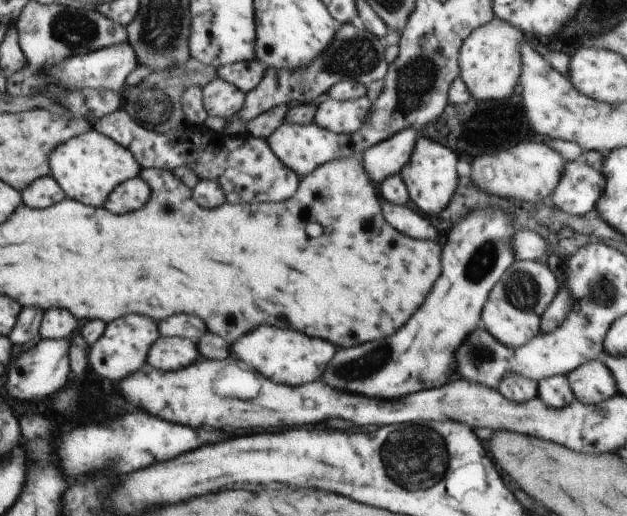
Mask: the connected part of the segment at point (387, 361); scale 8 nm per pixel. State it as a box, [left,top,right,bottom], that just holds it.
[321,209,516,399]

